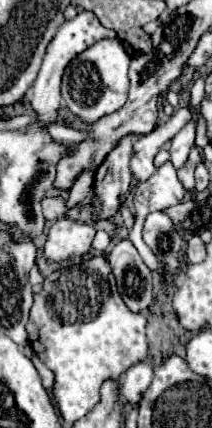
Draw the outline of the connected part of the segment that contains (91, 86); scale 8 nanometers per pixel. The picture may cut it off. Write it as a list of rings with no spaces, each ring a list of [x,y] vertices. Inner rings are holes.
[[[117,38],[101,40],[75,56],[75,60],[71,60],[71,64],[65,68],[61,84],[61,94],[71,114],[85,124],[93,124],[99,118],[117,112],[127,102],[129,62],[131,58]]]

